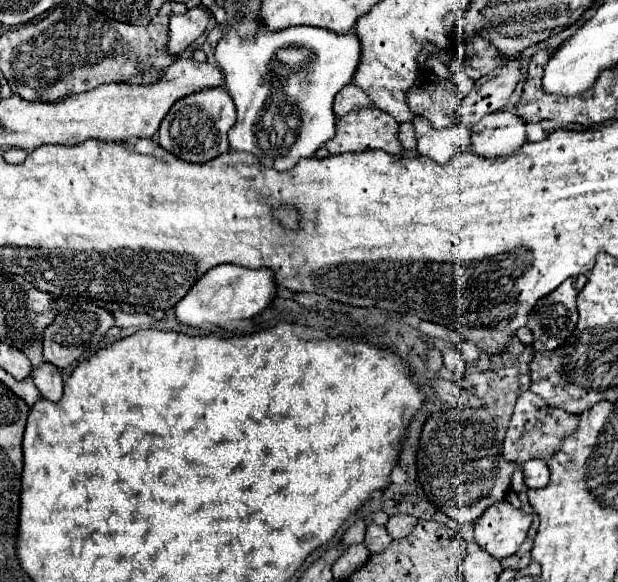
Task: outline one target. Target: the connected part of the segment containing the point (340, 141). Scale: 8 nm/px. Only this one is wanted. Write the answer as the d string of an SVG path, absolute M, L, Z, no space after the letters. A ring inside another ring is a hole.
M376 107L350 111L348 115L340 117L336 123L336 137L326 141L326 149L332 155L334 153L356 153L356 151L368 151L368 149L382 149L396 157L402 157L402 153L404 153L404 147L398 141L398 123L394 121L394 117L390 117L388 113L384 113Z

